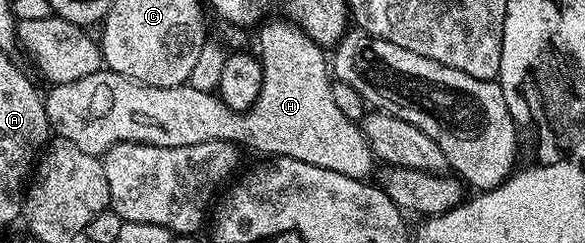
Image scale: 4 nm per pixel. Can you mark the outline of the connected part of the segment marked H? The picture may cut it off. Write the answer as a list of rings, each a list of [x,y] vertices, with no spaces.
[[[285,18],[282,19],[275,23],[263,22],[257,28],[259,37],[266,39],[266,59],[264,58],[260,97],[256,97],[256,101],[247,111],[228,109],[228,105],[224,105],[217,94],[206,94],[187,85],[153,87],[115,71],[103,69],[88,73],[88,77],[80,77],[80,81],[55,83],[49,88],[50,92],[45,92],[44,102],[50,130],[57,138],[72,141],[76,149],[84,149],[84,153],[99,157],[117,143],[179,147],[200,145],[204,141],[224,141],[243,148],[251,147],[254,151],[263,151],[263,156],[266,157],[292,157],[296,161],[308,161],[308,165],[316,165],[320,169],[332,169],[332,173],[344,173],[344,177],[369,180],[376,166],[374,151],[364,137],[361,126],[355,120],[344,117],[332,98],[332,71],[328,66],[327,52],[316,41],[308,38],[299,27]]]

